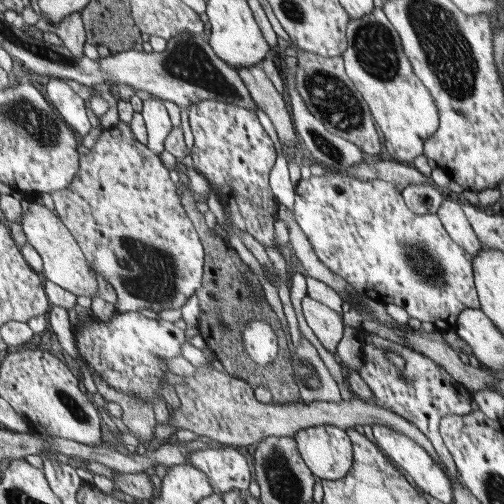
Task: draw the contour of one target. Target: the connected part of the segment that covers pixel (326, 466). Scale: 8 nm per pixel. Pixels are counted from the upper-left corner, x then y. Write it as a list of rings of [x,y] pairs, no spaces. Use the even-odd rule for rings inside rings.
[[[317,425],[302,429],[294,438],[307,466],[320,479],[341,480],[352,470],[355,454],[346,429]]]

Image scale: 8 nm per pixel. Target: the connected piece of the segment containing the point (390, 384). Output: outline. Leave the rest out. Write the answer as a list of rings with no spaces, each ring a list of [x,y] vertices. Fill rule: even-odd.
[[[359,330],[357,338],[364,345],[364,364],[359,375],[367,382],[374,398],[374,404],[379,408],[383,407],[385,410],[397,414],[397,416],[416,426],[432,445],[444,470],[448,472],[448,476],[459,479],[456,464],[443,444],[439,428],[440,419],[445,415],[463,415],[471,412],[471,398],[469,398],[467,390],[463,390],[462,385],[453,380],[435,361],[429,360],[421,353],[413,352],[410,348],[399,346],[399,344],[394,344],[388,340],[371,336],[369,332],[362,330]],[[387,352],[395,352],[403,358],[404,371],[395,369],[385,359],[385,353]],[[401,377],[407,377],[409,382],[403,382]]]

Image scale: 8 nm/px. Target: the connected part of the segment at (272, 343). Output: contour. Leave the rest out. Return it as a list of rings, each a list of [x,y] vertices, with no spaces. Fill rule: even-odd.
[[[253,320],[244,332],[245,347],[251,359],[264,367],[275,362],[279,354],[279,336],[273,326],[263,320]]]

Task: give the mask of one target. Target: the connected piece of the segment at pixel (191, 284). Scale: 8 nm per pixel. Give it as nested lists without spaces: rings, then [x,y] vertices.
[[[118,121],[117,125],[110,129],[103,129],[94,146],[89,149],[90,153],[82,155],[80,172],[73,182],[65,190],[56,190],[51,192],[54,200],[55,210],[60,219],[69,227],[69,230],[76,236],[88,258],[88,263],[93,271],[99,273],[107,282],[109,282],[115,292],[117,292],[118,302],[115,304],[116,312],[134,312],[137,310],[149,309],[154,312],[162,310],[178,310],[185,307],[191,297],[196,296],[199,288],[204,286],[204,274],[206,267],[206,250],[196,224],[188,215],[185,208],[183,196],[177,192],[177,184],[169,178],[169,169],[163,165],[161,158],[156,152],[153,152],[148,145],[141,144],[135,134],[131,132],[129,125],[125,122]]]

